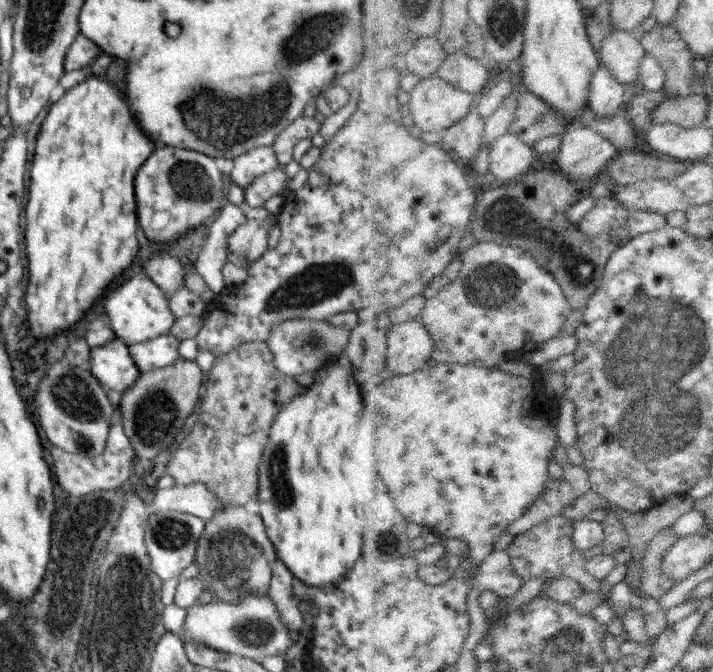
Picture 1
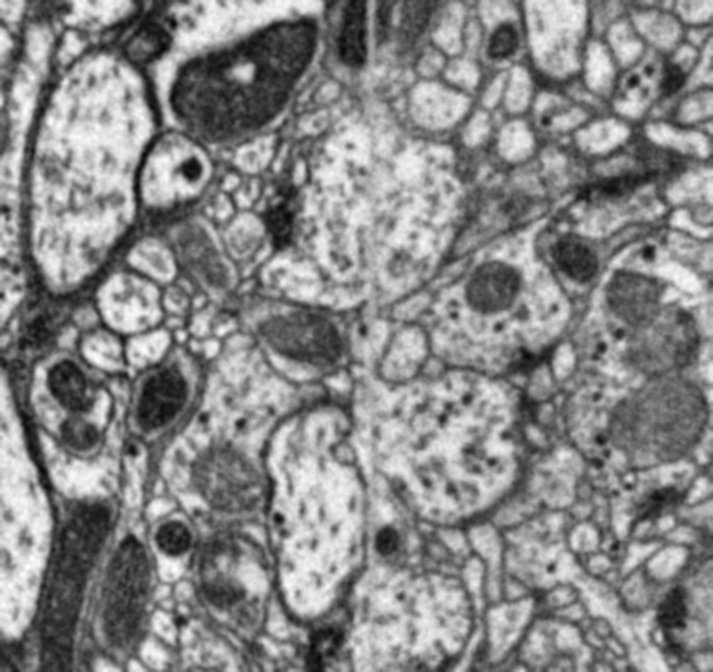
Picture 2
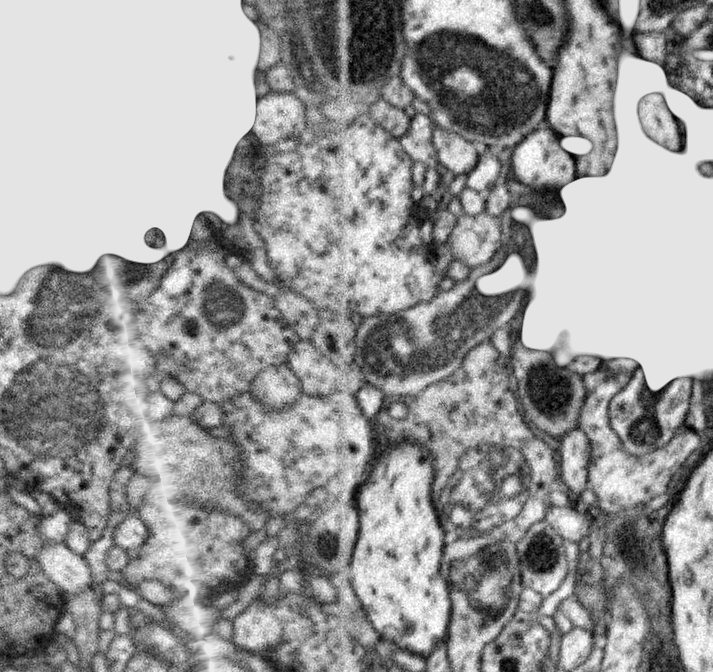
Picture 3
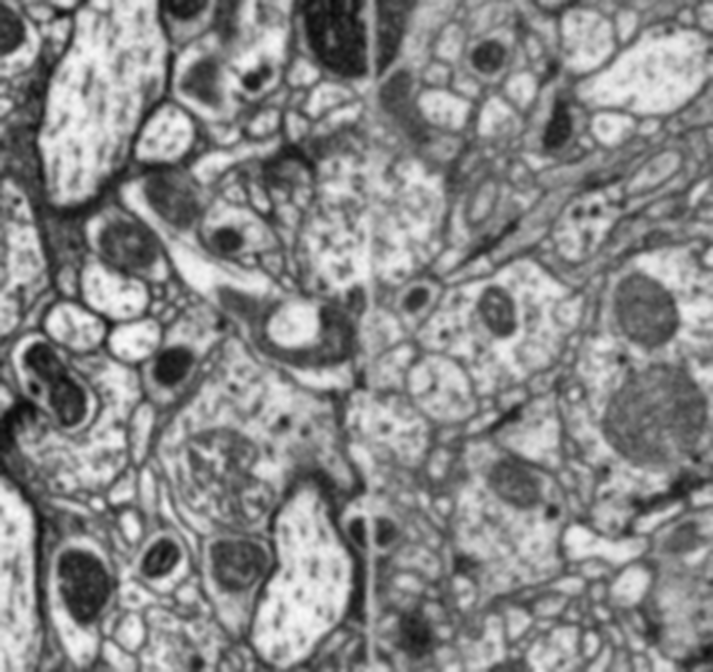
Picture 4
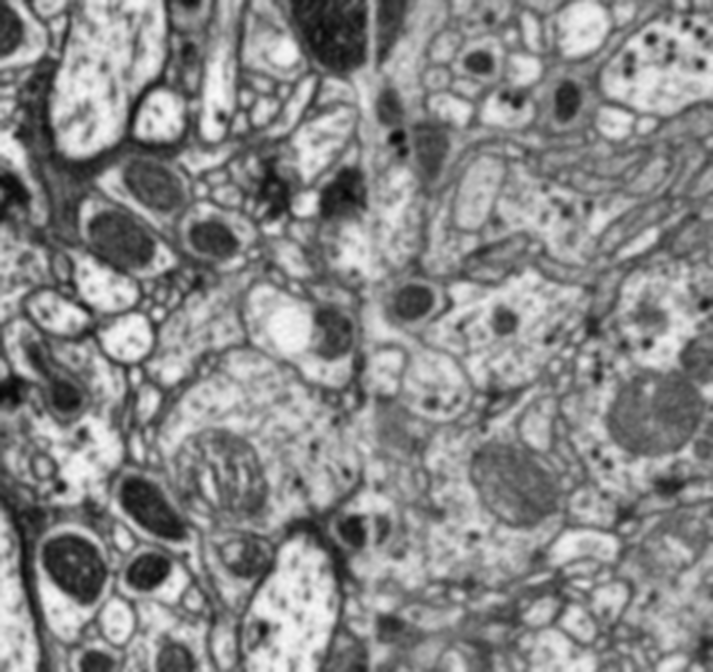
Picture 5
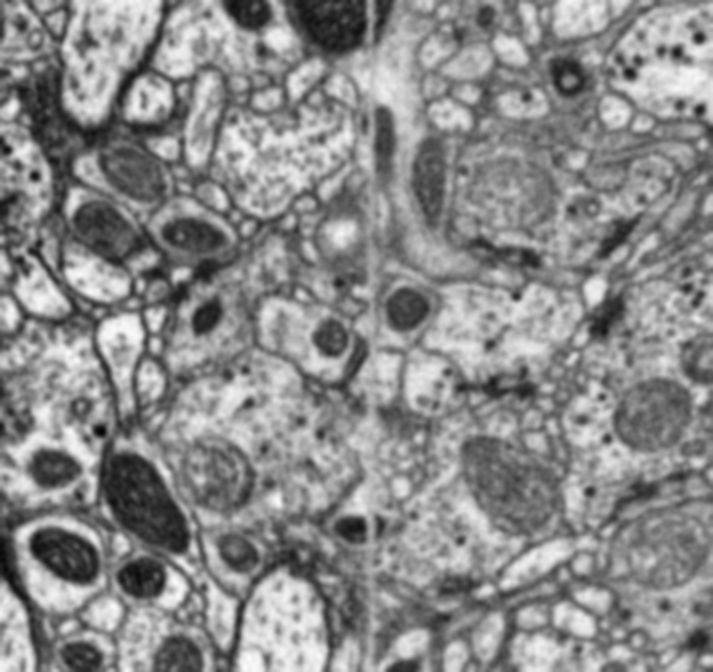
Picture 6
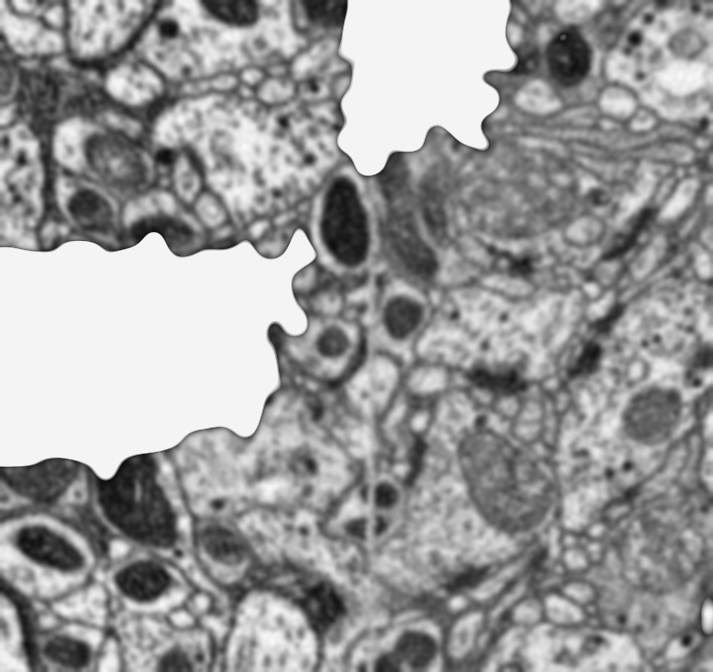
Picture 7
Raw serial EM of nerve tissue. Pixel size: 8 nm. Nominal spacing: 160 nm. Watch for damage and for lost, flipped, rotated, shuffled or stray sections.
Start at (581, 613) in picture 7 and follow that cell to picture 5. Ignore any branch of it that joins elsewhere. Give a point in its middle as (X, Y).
(577, 620)

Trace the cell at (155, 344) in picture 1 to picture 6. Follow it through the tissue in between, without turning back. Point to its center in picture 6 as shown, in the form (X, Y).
(120, 339)

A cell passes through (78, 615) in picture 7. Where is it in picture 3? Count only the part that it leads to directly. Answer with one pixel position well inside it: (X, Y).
(575, 648)

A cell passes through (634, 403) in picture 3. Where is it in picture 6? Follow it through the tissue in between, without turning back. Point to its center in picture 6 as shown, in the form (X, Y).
(6, 316)

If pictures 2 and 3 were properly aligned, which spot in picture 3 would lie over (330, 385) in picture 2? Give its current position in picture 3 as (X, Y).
(384, 394)

